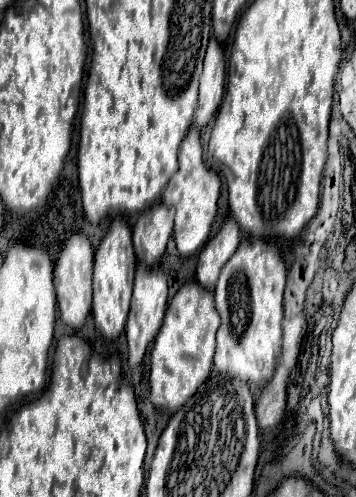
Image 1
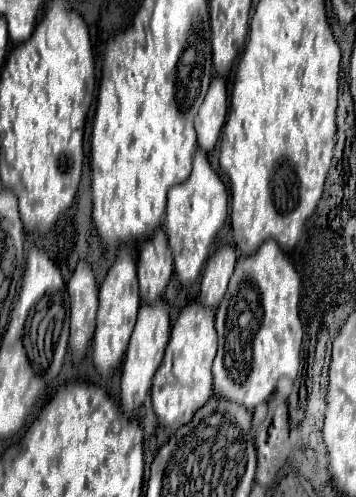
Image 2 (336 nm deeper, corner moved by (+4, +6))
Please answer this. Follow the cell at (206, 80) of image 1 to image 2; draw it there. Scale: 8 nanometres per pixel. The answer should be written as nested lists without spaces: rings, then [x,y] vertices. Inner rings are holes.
[[[214,76],[206,98],[198,110],[198,116],[194,120],[196,126],[196,136],[198,136],[198,146],[206,152],[210,152],[220,136],[220,130],[226,122],[228,114],[228,94],[226,94],[226,82],[220,76]]]

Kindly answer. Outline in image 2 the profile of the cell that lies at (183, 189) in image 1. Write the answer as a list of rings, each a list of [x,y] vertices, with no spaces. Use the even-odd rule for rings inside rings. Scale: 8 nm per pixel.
[[[196,150],[192,160],[192,174],[186,182],[168,190],[168,208],[166,208],[166,234],[168,244],[174,254],[174,272],[182,284],[194,282],[210,252],[214,250],[214,240],[222,228],[228,214],[228,192],[220,176],[208,164],[206,152]]]

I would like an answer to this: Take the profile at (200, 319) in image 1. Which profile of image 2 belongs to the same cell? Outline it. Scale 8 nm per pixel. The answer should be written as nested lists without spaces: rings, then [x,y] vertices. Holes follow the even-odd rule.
[[[190,302],[182,308],[180,316],[176,318],[170,342],[166,346],[164,360],[154,374],[150,398],[152,408],[158,422],[168,428],[176,430],[184,422],[188,422],[194,412],[208,402],[212,396],[212,360],[216,356],[216,330],[214,330],[214,310],[200,306],[198,302]]]

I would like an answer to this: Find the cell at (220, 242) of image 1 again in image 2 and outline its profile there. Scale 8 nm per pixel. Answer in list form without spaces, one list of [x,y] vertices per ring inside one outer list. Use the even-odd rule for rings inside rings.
[[[218,246],[216,254],[208,258],[208,266],[204,266],[200,282],[200,302],[204,306],[212,310],[218,306],[218,302],[226,292],[234,264],[236,264],[236,250],[232,246]]]

